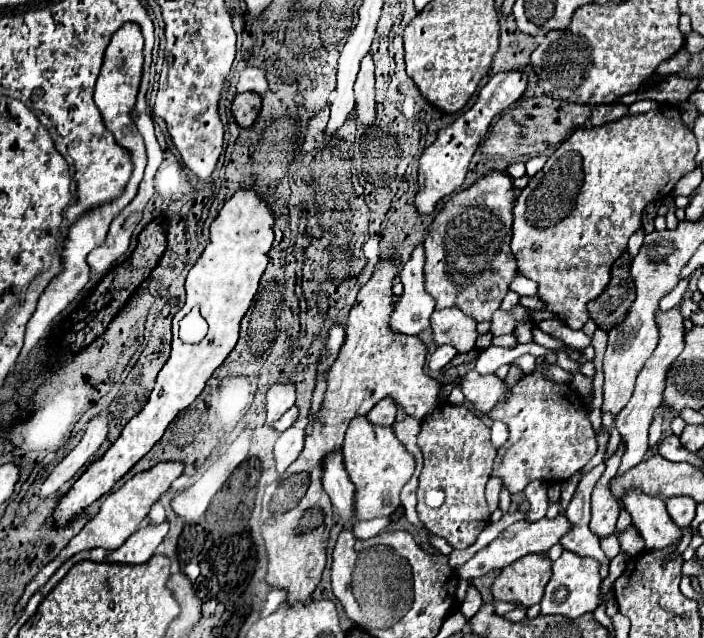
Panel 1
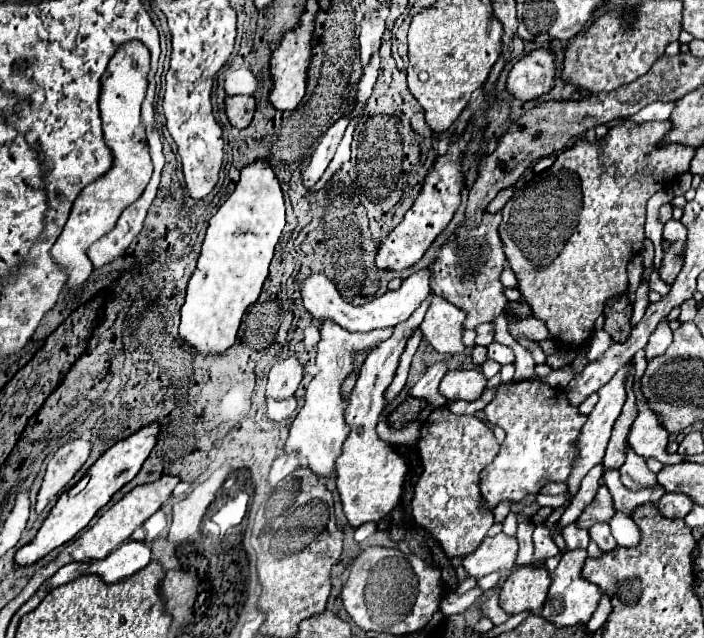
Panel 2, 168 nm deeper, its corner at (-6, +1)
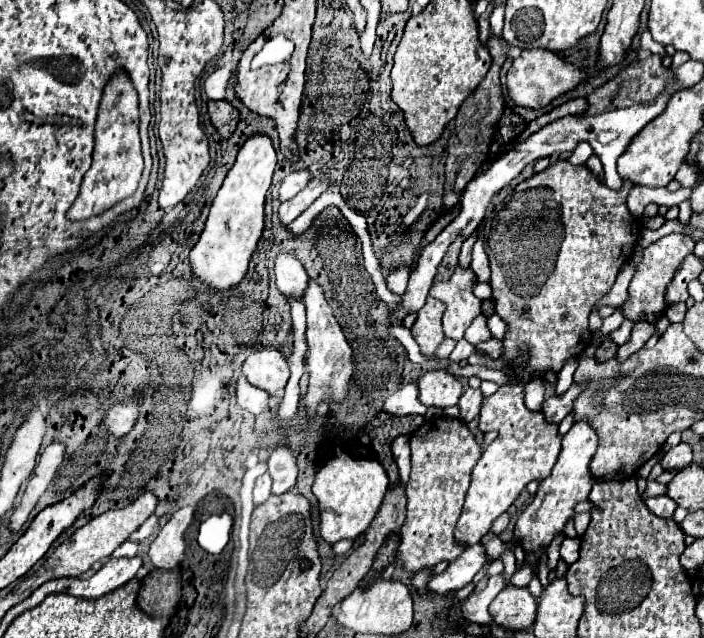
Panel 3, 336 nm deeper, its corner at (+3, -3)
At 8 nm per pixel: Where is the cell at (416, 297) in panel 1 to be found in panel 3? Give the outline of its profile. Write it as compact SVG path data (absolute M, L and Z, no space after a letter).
M343 452L341 456L335 456L329 462L325 462L323 468L317 472L313 484L313 494L319 500L323 540L335 544L337 540L343 538L355 540L359 534L363 534L369 528L371 520L375 518L387 490L389 478L385 468L377 460L355 458Z

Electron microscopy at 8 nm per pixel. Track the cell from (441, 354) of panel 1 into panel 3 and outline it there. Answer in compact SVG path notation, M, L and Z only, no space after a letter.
M409 382L403 388L399 388L395 394L391 394L385 400L385 412L395 414L395 416L407 416L407 414L421 414L425 416L427 406L423 406L417 400L417 384Z

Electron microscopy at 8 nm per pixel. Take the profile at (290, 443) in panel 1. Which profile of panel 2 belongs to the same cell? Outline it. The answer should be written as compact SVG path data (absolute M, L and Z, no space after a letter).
M282 454L274 460L272 464L272 470L268 474L268 484L270 486L276 486L282 478L286 478L292 470L296 470L300 464L298 464L298 456L296 454Z

